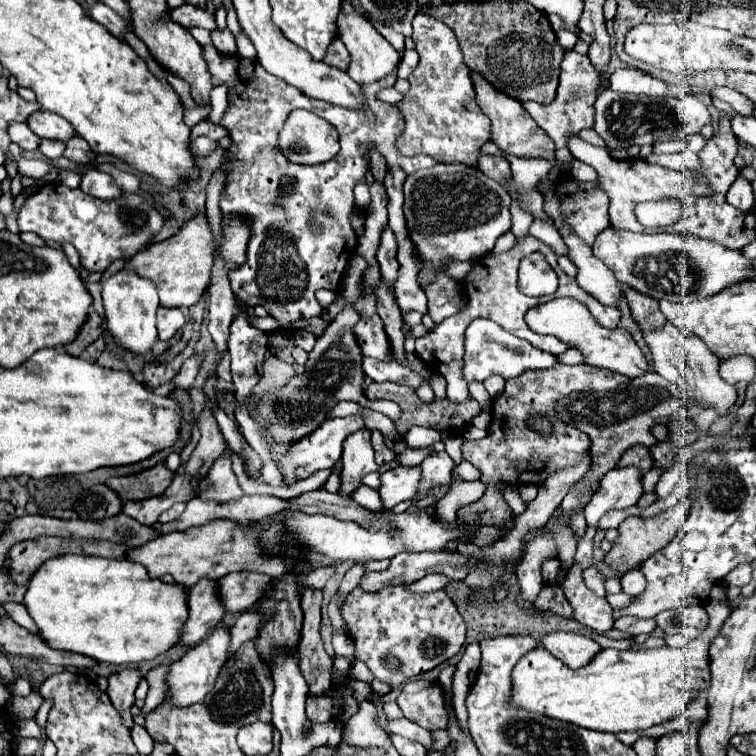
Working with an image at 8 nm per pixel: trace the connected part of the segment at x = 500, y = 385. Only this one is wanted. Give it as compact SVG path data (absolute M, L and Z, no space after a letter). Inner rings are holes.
M492 375L483 382L487 392L490 392L491 398L495 398L498 392L503 392L505 383L506 380L500 375Z

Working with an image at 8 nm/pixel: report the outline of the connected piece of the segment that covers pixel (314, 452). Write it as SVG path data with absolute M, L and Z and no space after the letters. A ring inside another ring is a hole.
M358 414L358 416L346 416L346 418L332 418L332 420L326 420L320 428L316 428L312 434L304 436L292 450L288 450L278 466L280 466L280 472L284 476L284 482L290 484L290 482L296 482L300 478L308 478L310 474L314 474L316 470L322 470L322 468L332 468L336 460L340 460L342 456L342 444L344 440L356 432L356 430L364 430L366 424L364 424L364 416Z

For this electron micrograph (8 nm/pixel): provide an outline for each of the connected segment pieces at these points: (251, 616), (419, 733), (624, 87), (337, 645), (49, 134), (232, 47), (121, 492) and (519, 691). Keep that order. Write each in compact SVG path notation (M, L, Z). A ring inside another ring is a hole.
M248 610L242 612L240 618L236 620L234 628L232 628L232 642L230 642L230 656L234 654L234 650L238 650L238 646L246 640L254 640L260 632L260 620L262 616L256 610Z
M402 718L402 720L388 720L388 728L386 730L390 734L400 734L400 736L410 738L414 742L420 742L426 750L430 750L432 744L434 744L434 736L432 736L430 730L426 730L426 728L422 728L422 726L414 724L414 722L410 722L406 718Z
M618 68L610 76L610 90L622 94L644 94L644 96L670 96L668 84L654 78L648 72L636 68Z
M334 632L332 644L334 644L334 652L336 652L336 654L342 654L342 656L354 660L354 646L350 646L350 638L346 638L346 634Z
M38 110L28 118L28 126L34 134L40 138L52 138L52 140L70 140L74 136L74 130L70 122L66 122L60 114L56 112L46 112Z
M224 30L224 32L212 32L212 42L214 42L214 46L220 50L220 52L226 52L228 56L232 56L232 54L236 54L236 42L234 42L234 36L228 32L228 30Z
M156 464L148 470L142 470L138 474L130 476L120 476L120 478L110 478L106 484L124 500L144 500L162 494L170 482L174 480L172 470L166 468L166 464Z
M706 602L710 614L710 626L706 634L688 642L682 648L654 648L654 650L602 650L586 670L572 670L546 648L532 648L526 652L512 670L512 694L510 702L516 708L544 714L580 728L600 732L628 732L646 730L654 724L662 724L680 712L694 700L694 690L710 686L710 668L706 646L710 638L718 634L718 626L730 616L726 602Z

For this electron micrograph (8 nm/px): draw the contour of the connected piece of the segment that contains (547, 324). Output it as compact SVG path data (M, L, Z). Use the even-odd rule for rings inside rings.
M554 298L542 306L536 306L534 310L528 310L526 322L538 334L554 334L560 340L570 342L572 348L578 348L584 354L586 364L592 364L596 368L608 368L628 378L636 378L640 372L648 372L648 360L644 352L638 348L638 344L626 330L606 330L604 326L598 326L586 306L574 302L572 298Z

